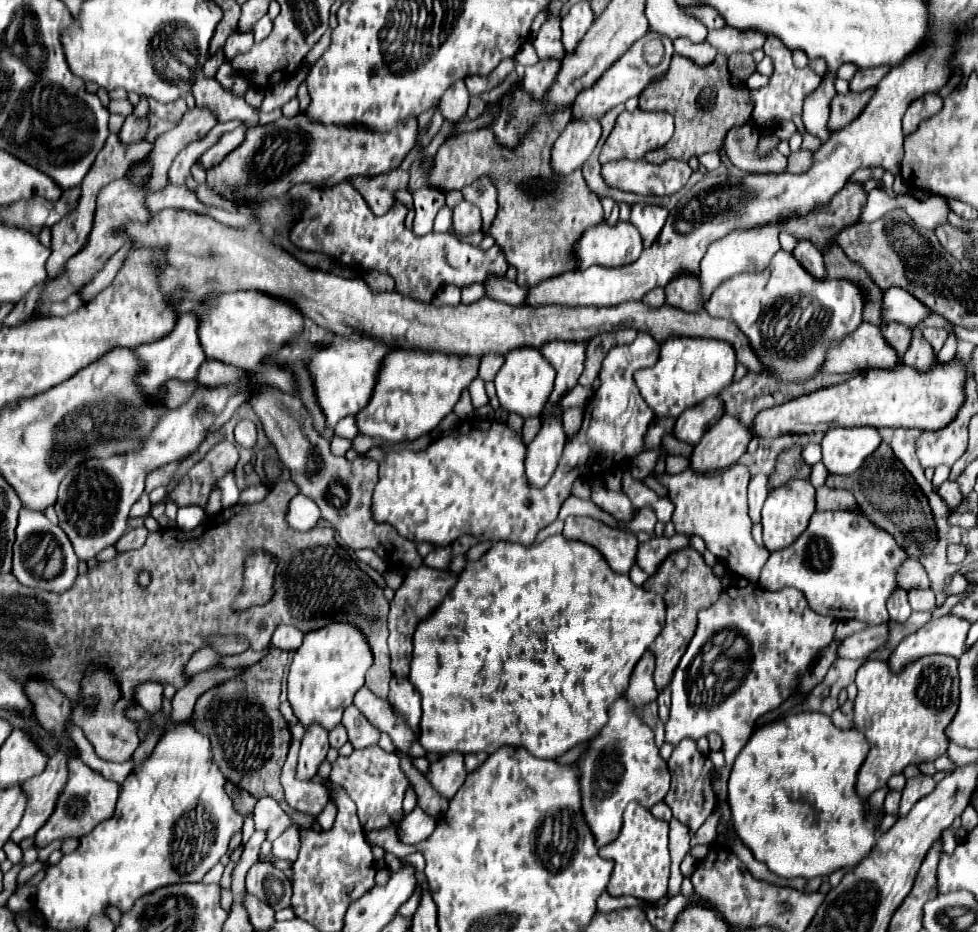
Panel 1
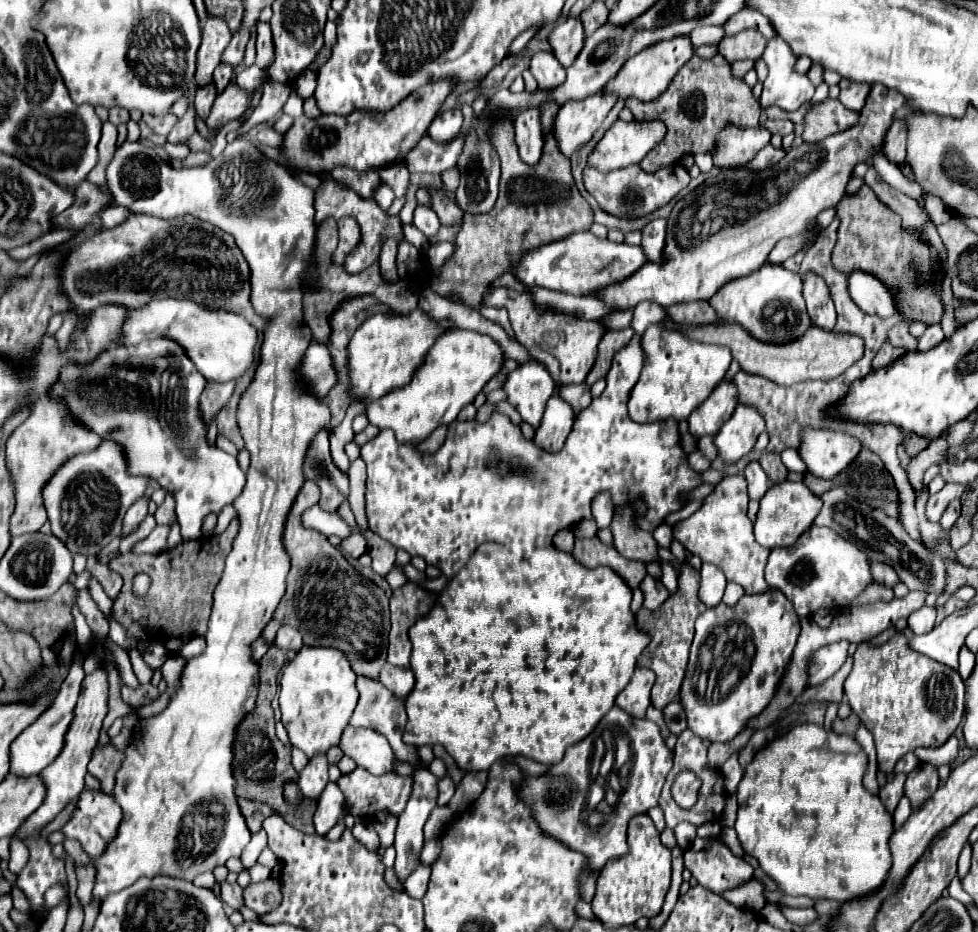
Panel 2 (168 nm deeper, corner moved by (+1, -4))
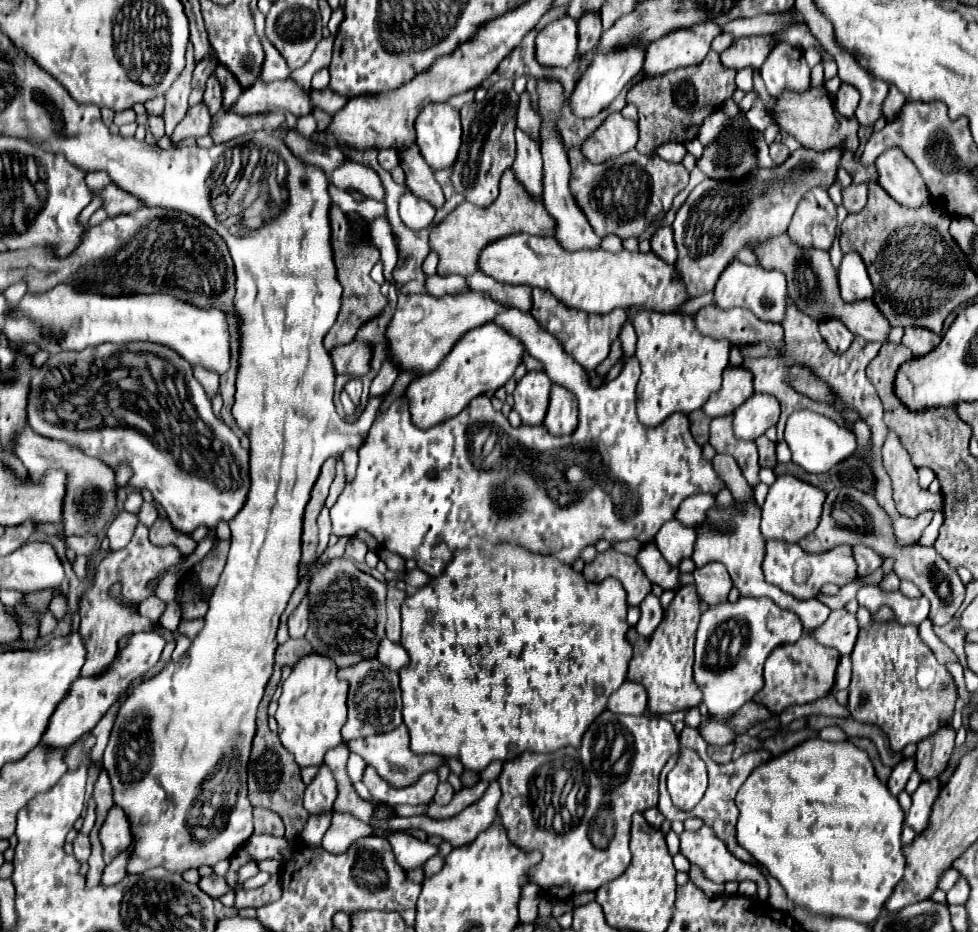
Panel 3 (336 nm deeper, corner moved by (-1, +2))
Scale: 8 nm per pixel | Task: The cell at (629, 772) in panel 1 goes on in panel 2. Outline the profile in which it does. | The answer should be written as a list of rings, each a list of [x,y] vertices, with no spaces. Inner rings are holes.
[[[614,705],[608,711],[608,715],[602,719],[602,723],[598,723],[598,727],[586,739],[582,739],[582,743],[576,743],[566,751],[560,763],[550,765],[544,775],[524,777],[524,781],[520,783],[518,795],[530,807],[534,821],[538,823],[538,827],[542,827],[542,833],[586,855],[588,869],[580,875],[580,887],[578,887],[584,901],[588,903],[592,901],[596,893],[596,879],[602,867],[610,859],[620,859],[628,853],[628,843],[626,843],[628,821],[634,815],[646,813],[650,807],[658,805],[662,785],[672,769],[672,757],[674,753],[664,743],[664,737],[656,723],[626,715],[626,711]]]

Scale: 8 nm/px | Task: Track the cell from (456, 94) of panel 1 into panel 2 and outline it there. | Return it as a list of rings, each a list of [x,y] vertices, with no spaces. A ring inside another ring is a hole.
[[[450,109],[450,111],[444,111],[440,117],[436,117],[430,123],[426,133],[436,143],[448,143],[450,139],[454,139],[454,135],[460,133],[460,127],[462,127],[462,113],[460,113],[460,109]]]

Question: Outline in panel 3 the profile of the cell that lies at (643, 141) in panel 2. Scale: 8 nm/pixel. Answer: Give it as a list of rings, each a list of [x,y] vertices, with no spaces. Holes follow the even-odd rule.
[[[612,113],[600,129],[596,129],[596,135],[582,145],[582,153],[592,163],[604,163],[612,157],[618,157],[630,149],[634,149],[638,143],[638,123],[624,119],[620,113]]]

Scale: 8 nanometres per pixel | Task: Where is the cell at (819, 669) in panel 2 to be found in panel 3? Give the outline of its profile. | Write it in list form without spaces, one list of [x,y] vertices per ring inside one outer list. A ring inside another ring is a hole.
[[[804,635],[800,641],[792,645],[780,645],[766,661],[764,665],[764,687],[760,693],[756,693],[756,701],[764,703],[770,711],[776,715],[782,713],[782,709],[790,705],[802,705],[810,703],[814,699],[824,697],[830,693],[836,681],[836,665],[838,665],[840,653],[832,647],[820,645],[812,637]]]

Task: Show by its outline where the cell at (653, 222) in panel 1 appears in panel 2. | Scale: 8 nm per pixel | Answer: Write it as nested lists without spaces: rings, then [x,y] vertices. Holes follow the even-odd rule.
[[[656,219],[642,229],[642,249],[650,261],[662,261],[662,251],[666,245],[666,221]]]

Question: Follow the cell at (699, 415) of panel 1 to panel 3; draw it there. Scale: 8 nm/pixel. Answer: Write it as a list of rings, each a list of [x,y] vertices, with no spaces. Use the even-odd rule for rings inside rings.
[[[728,365],[722,375],[720,391],[716,391],[716,393],[712,393],[712,397],[708,397],[702,411],[712,419],[726,417],[726,415],[734,413],[734,409],[740,407],[748,397],[752,397],[752,393],[754,393],[752,375],[748,373],[748,369],[744,369],[742,365],[740,367]]]

